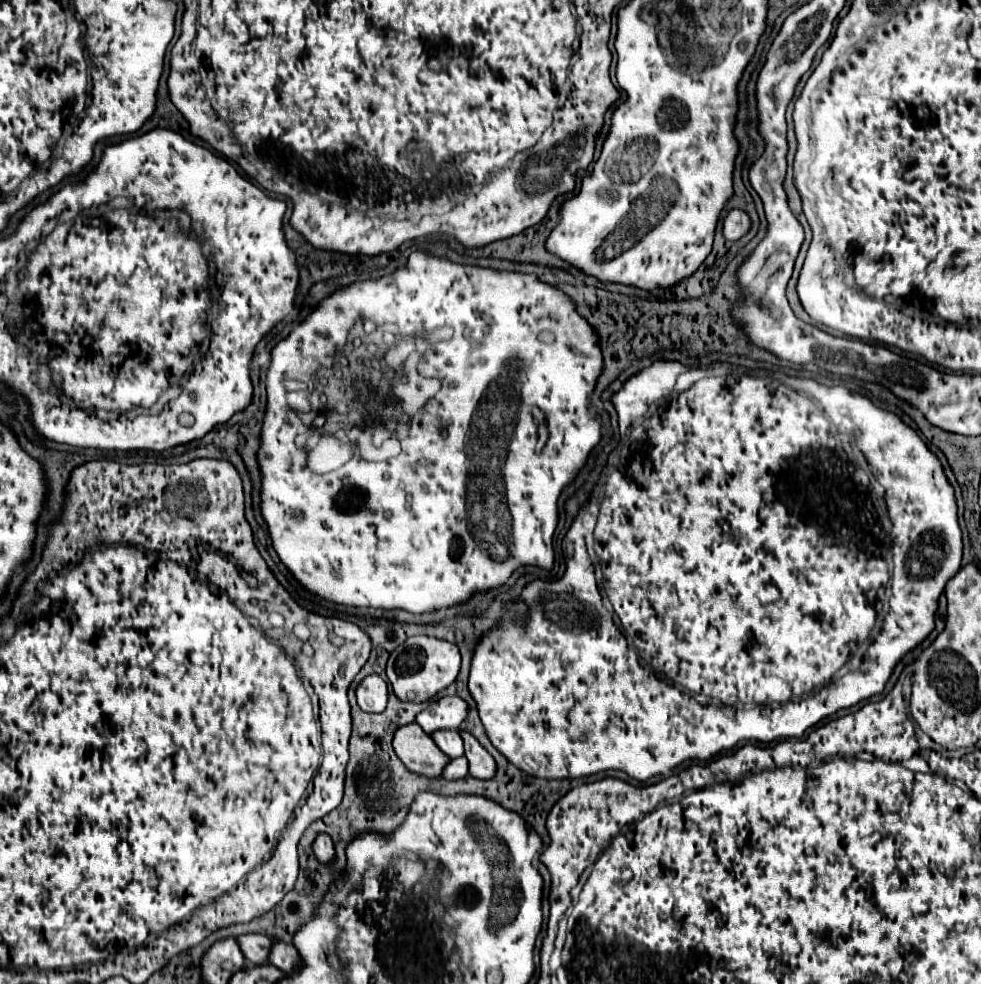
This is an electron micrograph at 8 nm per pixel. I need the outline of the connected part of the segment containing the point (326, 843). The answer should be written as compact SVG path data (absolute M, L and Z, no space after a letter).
M319 833L319 835L315 837L315 841L313 841L313 851L315 851L315 855L317 855L317 859L319 859L321 863L331 863L331 861L335 859L333 843L331 843L329 835L325 835L325 833Z

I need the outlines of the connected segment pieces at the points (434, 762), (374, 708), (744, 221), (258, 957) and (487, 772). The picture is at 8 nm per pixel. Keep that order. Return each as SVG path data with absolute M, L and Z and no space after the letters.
M409 723L395 731L393 749L409 771L431 779L439 777L449 761L449 757L435 747L433 739L417 723Z
M367 675L357 691L357 703L367 713L381 713L387 705L387 683L379 675Z
M731 209L723 219L723 235L727 241L737 241L739 237L743 237L749 231L749 225L751 225L751 221L745 211Z
M245 933L245 935L239 935L235 939L237 939L237 943L241 943L241 953L245 955L245 959L249 963L253 963L253 965L267 963L267 953L269 953L269 947L273 943L271 937L265 937L259 933Z
M459 731L465 743L465 757L469 761L469 775L477 779L491 779L495 775L495 759L485 751L485 747L467 731Z

